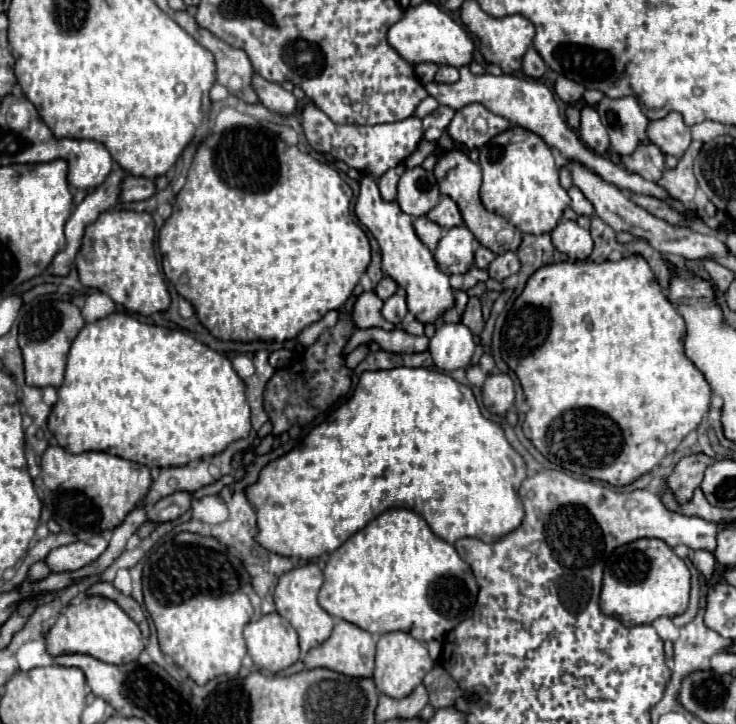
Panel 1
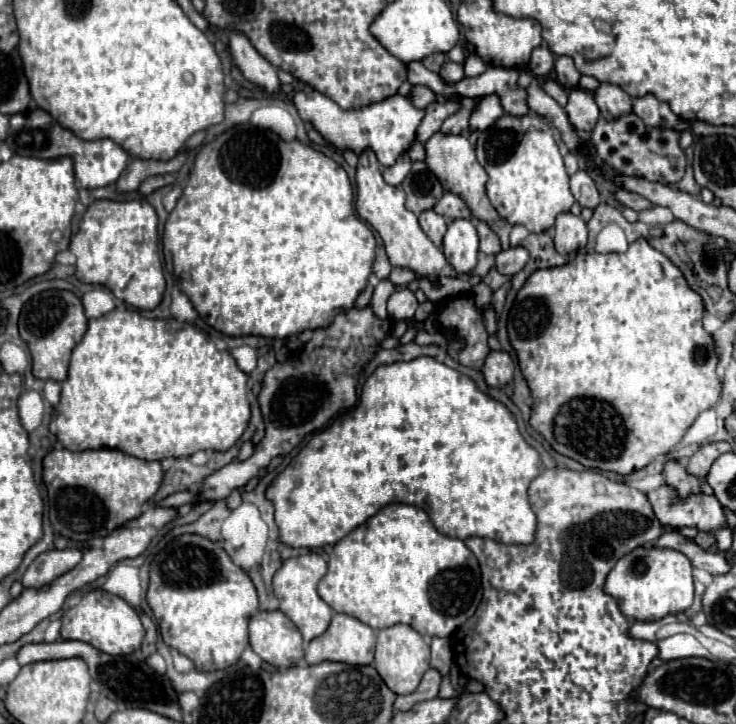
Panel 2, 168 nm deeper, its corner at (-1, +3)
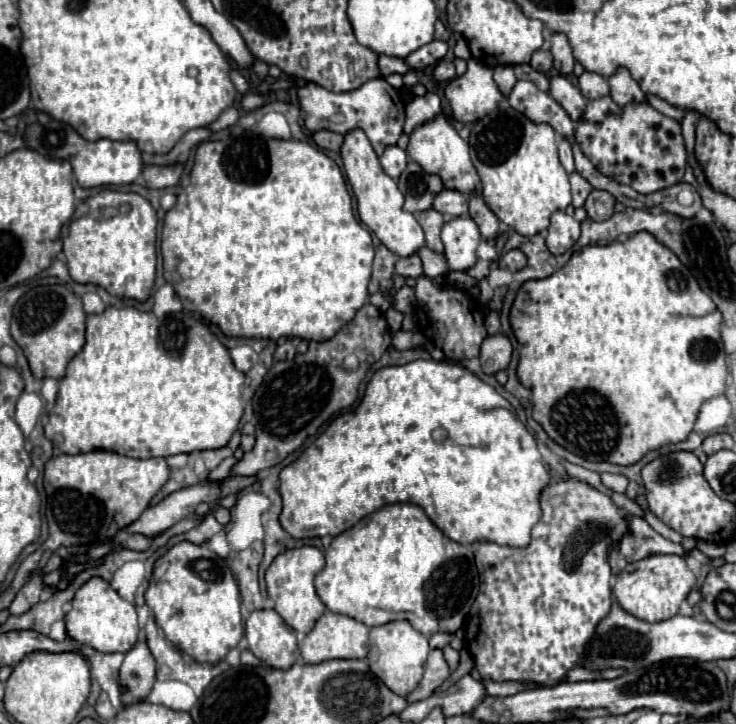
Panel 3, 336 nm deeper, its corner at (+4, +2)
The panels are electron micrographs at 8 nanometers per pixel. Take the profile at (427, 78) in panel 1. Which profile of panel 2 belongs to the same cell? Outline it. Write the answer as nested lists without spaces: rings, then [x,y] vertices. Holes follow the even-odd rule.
[[[433,53],[433,55],[427,55],[427,57],[423,59],[423,63],[425,63],[427,69],[431,69],[431,71],[437,73],[437,71],[441,69],[441,65],[445,63],[445,59],[447,59],[445,53]]]

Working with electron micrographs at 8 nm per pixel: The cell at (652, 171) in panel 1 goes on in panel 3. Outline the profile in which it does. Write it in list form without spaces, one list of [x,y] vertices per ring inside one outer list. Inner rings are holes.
[[[610,96],[590,100],[584,116],[576,122],[576,140],[602,174],[632,186],[640,194],[664,190],[684,176],[688,156],[680,122],[662,116],[646,102],[618,106]]]

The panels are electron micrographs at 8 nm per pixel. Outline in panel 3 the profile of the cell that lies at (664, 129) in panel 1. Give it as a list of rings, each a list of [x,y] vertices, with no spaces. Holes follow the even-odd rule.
[[[618,68],[618,72],[608,78],[608,82],[610,82],[610,96],[616,104],[624,106],[630,102],[646,102],[646,94],[636,84],[636,80],[632,80],[626,68]]]

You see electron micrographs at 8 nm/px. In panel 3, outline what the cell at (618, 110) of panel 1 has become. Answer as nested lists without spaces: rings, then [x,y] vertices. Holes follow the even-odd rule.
[[[584,72],[578,78],[578,88],[582,90],[586,100],[596,100],[596,98],[602,98],[602,96],[610,94],[608,80],[600,74],[594,74],[594,72]]]

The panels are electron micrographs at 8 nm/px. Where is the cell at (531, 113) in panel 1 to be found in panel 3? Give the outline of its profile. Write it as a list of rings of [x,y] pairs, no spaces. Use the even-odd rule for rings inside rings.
[[[380,56],[378,66],[380,66],[382,76],[390,76],[390,74],[402,74],[404,76],[404,74],[412,72],[412,68],[406,64],[406,60],[392,58],[392,56]]]

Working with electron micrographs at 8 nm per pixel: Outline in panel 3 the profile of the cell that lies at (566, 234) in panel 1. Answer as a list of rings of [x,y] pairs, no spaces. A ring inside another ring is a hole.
[[[554,212],[550,216],[550,228],[546,236],[548,250],[558,256],[572,248],[580,238],[580,222],[566,212]]]

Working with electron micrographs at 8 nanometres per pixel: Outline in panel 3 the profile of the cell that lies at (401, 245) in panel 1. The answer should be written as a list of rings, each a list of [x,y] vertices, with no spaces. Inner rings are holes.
[[[352,130],[344,136],[344,146],[342,146],[342,160],[344,160],[344,170],[346,178],[352,186],[352,192],[356,196],[358,204],[358,216],[360,220],[378,236],[378,240],[396,256],[412,256],[412,252],[418,252],[424,246],[424,232],[420,224],[416,222],[414,214],[404,212],[404,196],[398,190],[396,182],[386,176],[380,168],[378,156],[372,150],[372,144],[368,142],[366,134],[362,130]]]

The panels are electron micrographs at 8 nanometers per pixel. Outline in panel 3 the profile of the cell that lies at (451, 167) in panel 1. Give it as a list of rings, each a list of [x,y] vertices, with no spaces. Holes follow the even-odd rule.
[[[440,114],[438,118],[422,124],[420,128],[416,128],[412,134],[410,134],[410,144],[408,144],[408,154],[412,156],[414,162],[418,162],[424,172],[428,174],[438,174],[444,182],[444,188],[450,188],[450,190],[458,190],[462,194],[474,194],[478,190],[478,184],[480,184],[480,176],[470,160],[470,154],[468,154],[468,142],[464,142],[454,124],[444,116]]]

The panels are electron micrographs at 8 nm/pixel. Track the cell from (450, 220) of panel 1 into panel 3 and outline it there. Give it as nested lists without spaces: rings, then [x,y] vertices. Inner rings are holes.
[[[444,188],[436,198],[434,198],[434,206],[436,212],[444,214],[446,218],[452,216],[466,216],[468,214],[468,196],[464,196],[458,190],[448,190]]]

